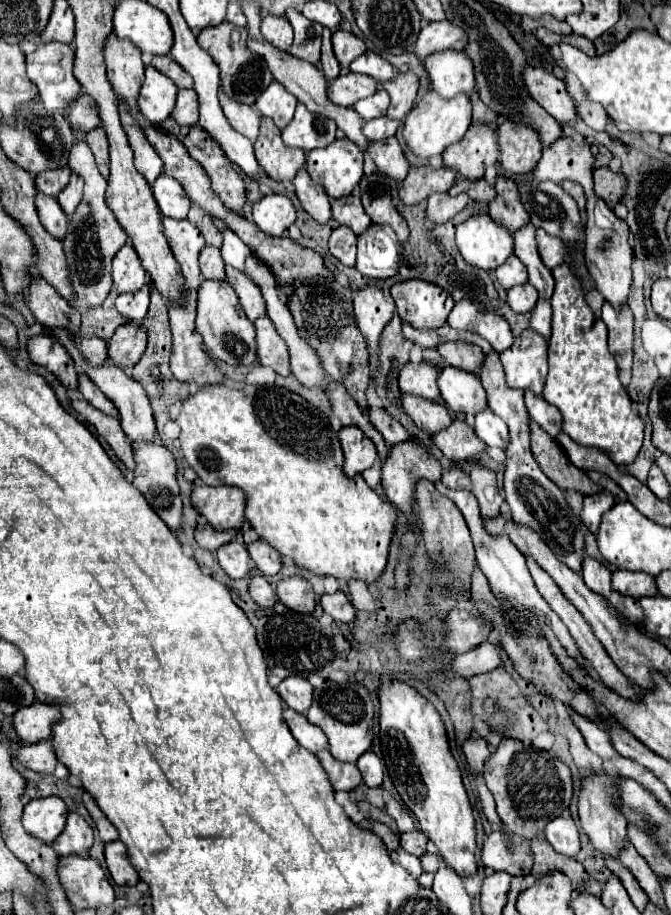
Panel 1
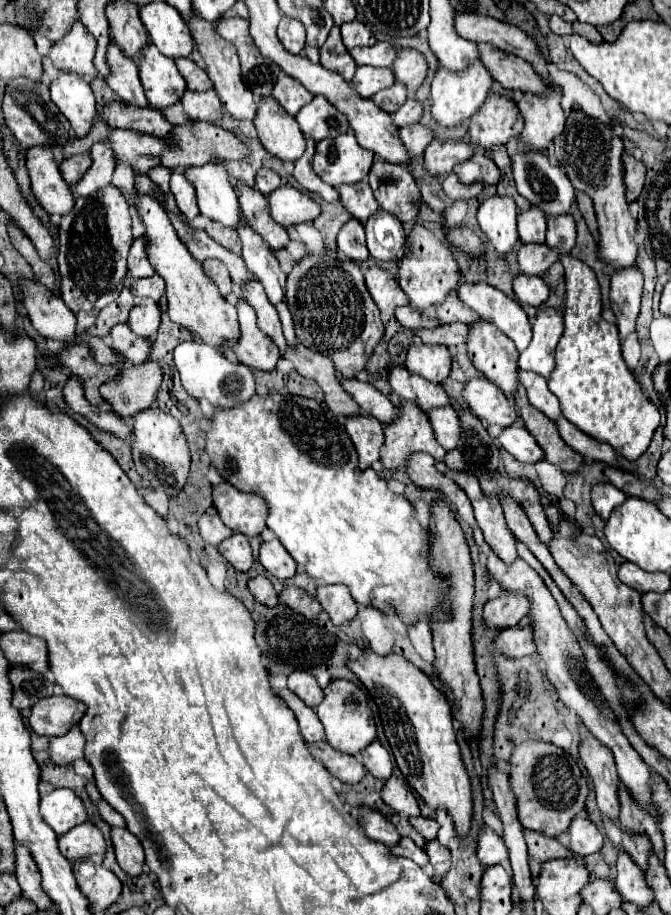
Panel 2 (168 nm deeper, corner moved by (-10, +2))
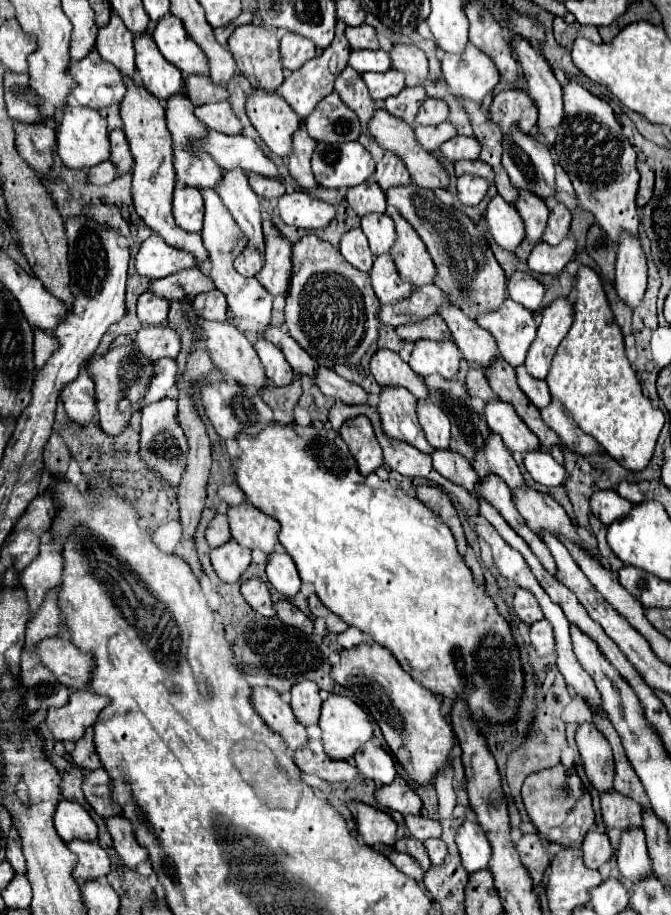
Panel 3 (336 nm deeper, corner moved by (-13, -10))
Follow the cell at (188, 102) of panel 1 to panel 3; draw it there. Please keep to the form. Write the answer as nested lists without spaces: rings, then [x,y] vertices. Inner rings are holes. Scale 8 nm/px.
[[[226,100],[216,102],[216,104],[198,106],[194,110],[194,114],[210,130],[216,130],[216,132],[222,132],[222,134],[240,134],[240,130],[242,130],[240,120],[236,118],[236,114],[232,112],[232,108],[230,108],[230,104]]]

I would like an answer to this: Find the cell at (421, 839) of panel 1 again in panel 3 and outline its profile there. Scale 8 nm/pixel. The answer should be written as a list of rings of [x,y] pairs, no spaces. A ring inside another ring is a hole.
[[[406,816],[406,826],[410,834],[418,840],[428,840],[428,838],[440,838],[442,836],[442,826],[438,820],[430,820],[424,816]]]

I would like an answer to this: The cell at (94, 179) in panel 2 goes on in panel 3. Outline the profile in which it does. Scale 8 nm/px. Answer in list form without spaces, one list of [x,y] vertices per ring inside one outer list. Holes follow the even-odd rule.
[[[112,130],[110,132],[110,162],[116,164],[116,170],[118,174],[126,174],[132,170],[132,154],[130,154],[130,148],[128,148],[128,142],[126,142],[126,136],[122,130]]]

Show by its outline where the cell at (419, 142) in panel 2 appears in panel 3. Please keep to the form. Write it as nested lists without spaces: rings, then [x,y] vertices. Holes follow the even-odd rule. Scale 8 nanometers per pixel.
[[[444,122],[440,126],[416,126],[414,134],[422,148],[426,148],[428,152],[434,152],[444,142],[448,142],[450,138],[456,136],[456,128],[450,122]]]

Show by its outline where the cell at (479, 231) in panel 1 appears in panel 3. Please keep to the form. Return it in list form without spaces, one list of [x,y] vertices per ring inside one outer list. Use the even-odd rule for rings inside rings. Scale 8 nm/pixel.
[[[494,196],[486,210],[488,230],[494,236],[496,244],[504,250],[514,252],[524,240],[524,224],[518,210],[504,202],[502,196]]]

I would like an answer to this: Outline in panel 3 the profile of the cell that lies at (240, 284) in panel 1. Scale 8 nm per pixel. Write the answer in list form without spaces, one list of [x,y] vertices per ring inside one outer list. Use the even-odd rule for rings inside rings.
[[[124,78],[126,82],[126,96],[120,104],[120,116],[124,122],[124,132],[130,144],[130,152],[134,158],[134,170],[132,170],[132,198],[134,208],[138,216],[144,220],[144,224],[156,232],[160,238],[164,238],[166,244],[192,252],[196,256],[196,266],[200,270],[206,268],[206,260],[210,260],[208,250],[202,244],[202,236],[194,232],[184,232],[172,214],[172,192],[174,192],[174,166],[172,166],[172,138],[166,128],[166,116],[164,108],[158,98],[154,98],[150,92],[144,90],[142,84]]]

